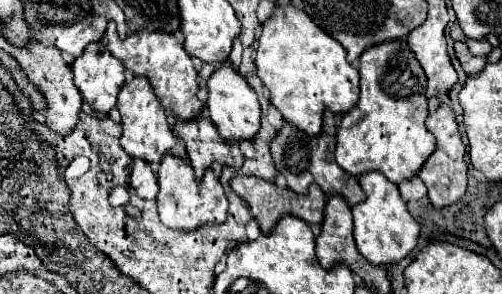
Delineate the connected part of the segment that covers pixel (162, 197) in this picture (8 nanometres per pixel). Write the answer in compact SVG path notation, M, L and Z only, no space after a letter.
M172 153L164 155L158 171L158 215L164 225L180 231L194 231L200 225L210 225L210 223L222 223L228 213L228 201L224 197L220 179L216 177L214 169L208 169L204 173L202 181L196 181L192 165L188 159L180 159Z

